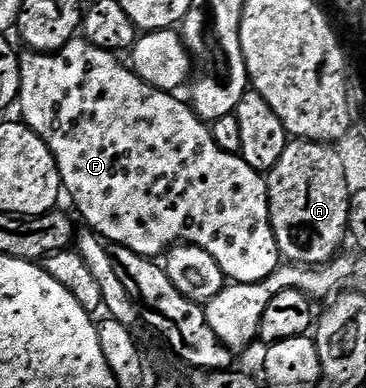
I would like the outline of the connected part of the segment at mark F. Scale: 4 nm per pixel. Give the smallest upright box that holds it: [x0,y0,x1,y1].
[16,38,280,283]

